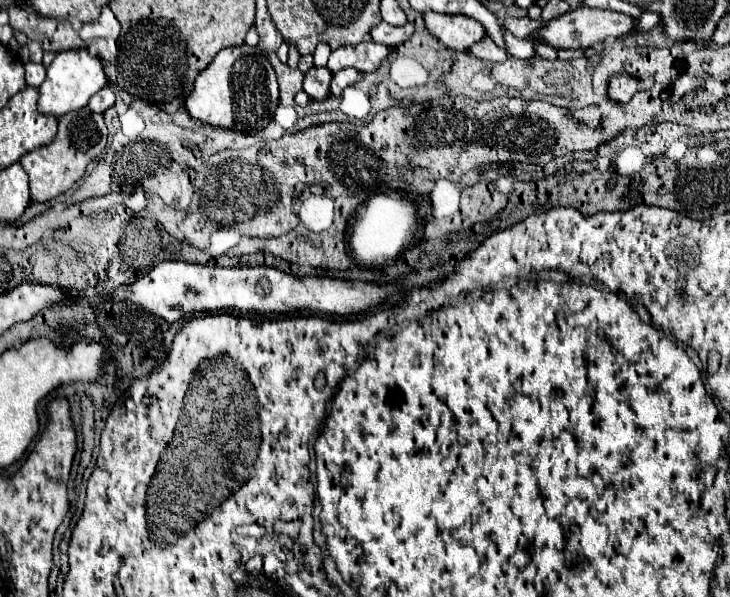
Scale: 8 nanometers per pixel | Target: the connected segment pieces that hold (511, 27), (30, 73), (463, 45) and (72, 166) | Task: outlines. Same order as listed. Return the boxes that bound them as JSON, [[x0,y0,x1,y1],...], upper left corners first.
[[502,18,542,38],[26,62,46,88],[424,12,486,52],[20,108,106,202]]

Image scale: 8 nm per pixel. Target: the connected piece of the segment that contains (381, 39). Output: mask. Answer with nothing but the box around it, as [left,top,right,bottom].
[372,22,414,48]

